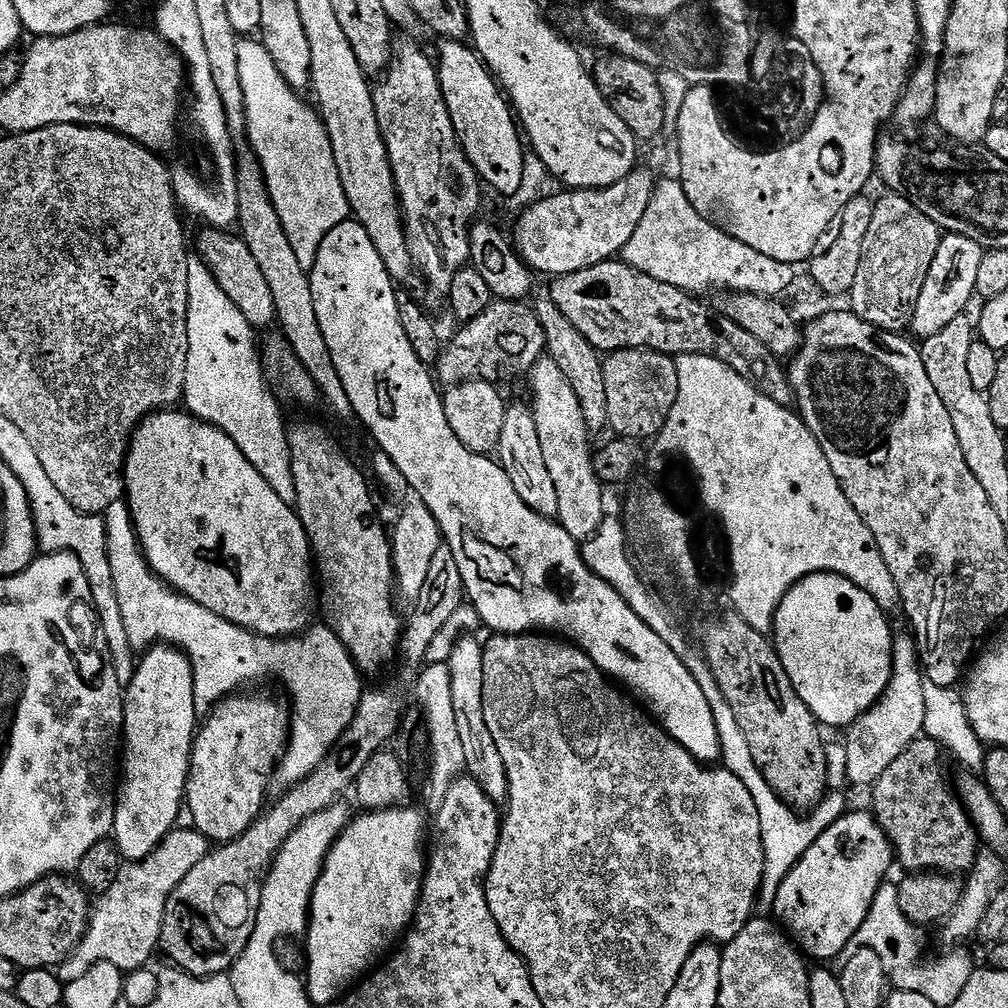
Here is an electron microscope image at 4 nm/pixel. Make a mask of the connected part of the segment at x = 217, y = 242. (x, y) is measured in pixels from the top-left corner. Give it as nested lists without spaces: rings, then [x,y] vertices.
[[[205,227],[204,233],[197,240],[194,240],[194,248],[198,251],[199,259],[211,270],[218,286],[226,290],[226,298],[246,314],[246,322],[257,330],[263,330],[277,323],[276,307],[274,297],[270,294],[270,286],[266,282],[266,277],[262,274],[262,269],[258,267],[258,262],[254,259],[254,254],[250,254],[250,246],[239,235],[228,230]]]

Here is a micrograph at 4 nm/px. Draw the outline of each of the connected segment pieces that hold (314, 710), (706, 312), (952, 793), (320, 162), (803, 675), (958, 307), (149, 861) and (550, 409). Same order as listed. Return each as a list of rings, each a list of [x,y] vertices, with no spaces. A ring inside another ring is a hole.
[[[127,499],[114,502],[102,515],[114,594],[118,594],[118,611],[122,613],[132,649],[147,650],[157,644],[171,644],[185,652],[192,661],[196,710],[200,714],[211,712],[221,700],[247,689],[244,688],[247,684],[281,680],[292,695],[292,706],[290,735],[278,772],[288,782],[307,780],[339,745],[340,735],[348,729],[360,705],[362,673],[344,643],[327,626],[312,626],[301,635],[281,638],[260,636],[226,618],[218,618],[206,606],[198,606],[198,602],[169,588],[149,566],[140,548]]]
[[[620,258],[578,270],[574,274],[557,276],[551,284],[550,298],[556,303],[558,310],[562,310],[562,314],[566,314],[566,318],[570,318],[574,326],[578,326],[578,334],[582,334],[586,342],[594,345],[601,354],[617,352],[623,348],[649,348],[655,352],[665,352],[673,358],[686,354],[713,356],[718,358],[718,362],[726,362],[730,370],[742,374],[742,378],[746,378],[749,384],[754,384],[759,392],[766,394],[766,398],[785,406],[793,403],[792,387],[781,357],[770,354],[770,350],[766,350],[766,346],[762,346],[758,338],[751,336],[747,330],[742,330],[738,322],[726,318],[715,307],[707,308],[702,301],[687,296],[683,287],[658,282],[658,278],[650,278],[650,274],[634,270]]]
[[[927,738],[914,741],[888,769],[871,785],[872,805],[870,811],[882,826],[892,844],[895,859],[908,874],[917,872],[943,872],[945,874],[967,874],[972,871],[976,856],[982,847],[978,829],[968,814],[957,789],[948,781],[948,772],[944,769],[946,753],[938,742]]]
[[[259,39],[240,40],[238,75],[242,77],[242,94],[246,94],[248,143],[256,151],[256,157],[264,171],[268,193],[274,202],[274,210],[278,210],[278,218],[282,218],[282,230],[286,230],[286,238],[290,238],[290,247],[294,249],[298,262],[302,262],[302,266],[310,270],[318,258],[318,246],[322,246],[322,238],[326,238],[326,234],[330,234],[334,226],[350,216],[346,190],[342,190],[342,178],[334,162],[334,150],[330,146],[328,131],[324,121],[320,119],[319,111],[309,101],[308,105],[297,89],[288,85],[278,66],[274,66],[274,58],[270,58],[266,46]]]
[[[819,572],[802,578],[782,598],[774,621],[776,652],[786,674],[790,674],[790,682],[794,682],[794,690],[798,690],[798,698],[806,702],[814,718],[825,729],[847,729],[861,714],[873,708],[886,690],[892,673],[894,639],[888,620],[866,590],[833,572]]]
[[[948,234],[941,239],[938,254],[934,254],[934,262],[930,266],[930,274],[926,274],[926,282],[922,285],[922,294],[918,294],[918,306],[914,306],[911,331],[916,331],[920,338],[933,336],[948,323],[954,322],[954,318],[969,311],[968,303],[976,296],[978,269],[982,266],[985,251],[978,242],[965,236]]]
[[[180,826],[146,859],[125,863],[114,886],[102,893],[97,904],[95,901],[80,945],[58,966],[60,979],[65,984],[74,982],[74,978],[82,978],[90,966],[98,966],[98,962],[110,962],[110,966],[118,966],[125,974],[145,967],[148,959],[160,948],[162,918],[170,894],[174,894],[182,878],[186,878],[202,858],[206,858],[208,851],[210,842],[201,832],[191,826]]]
[[[542,358],[530,369],[528,384],[532,387],[530,407],[534,414],[534,422],[538,426],[538,443],[542,445],[542,458],[546,462],[546,470],[550,470],[550,479],[554,482],[554,490],[558,490],[558,514],[555,519],[578,542],[591,538],[602,526],[606,515],[604,509],[605,485],[600,483],[594,472],[590,433],[586,426],[586,418],[582,418],[582,406],[578,406],[578,394],[574,394],[574,386],[566,382],[566,374],[558,368],[558,362],[550,358]]]

